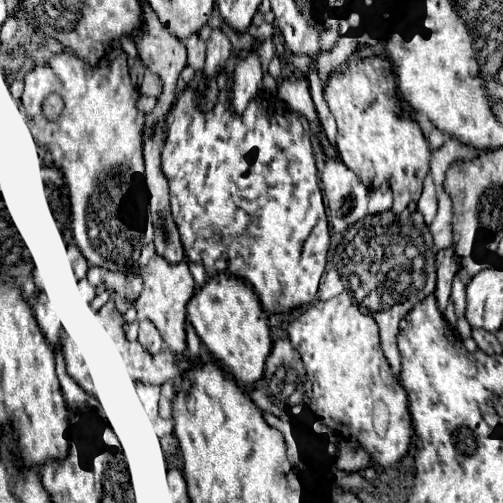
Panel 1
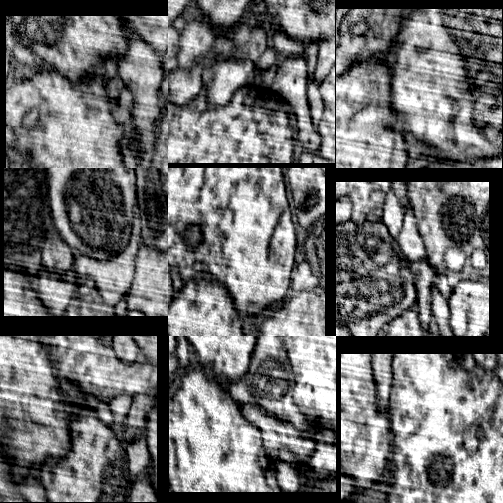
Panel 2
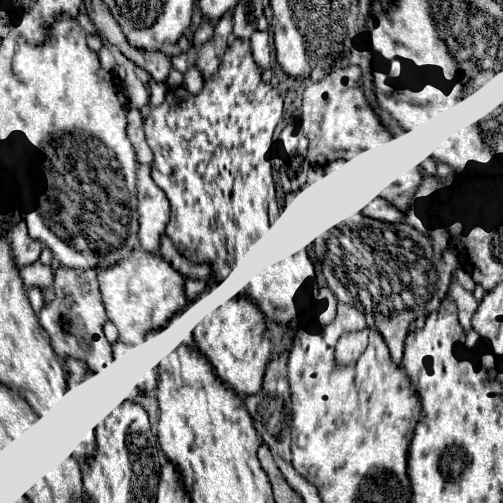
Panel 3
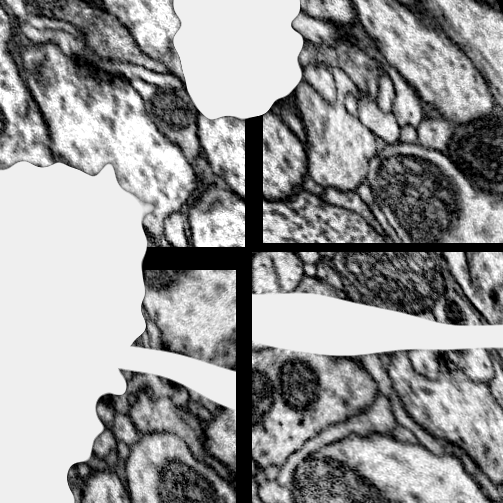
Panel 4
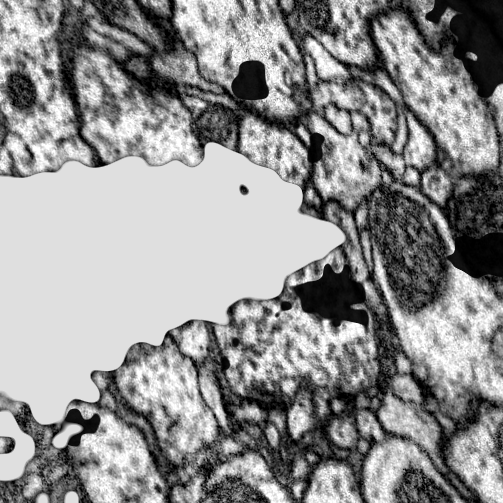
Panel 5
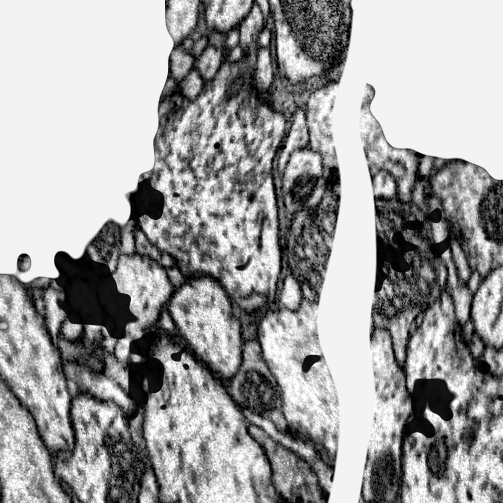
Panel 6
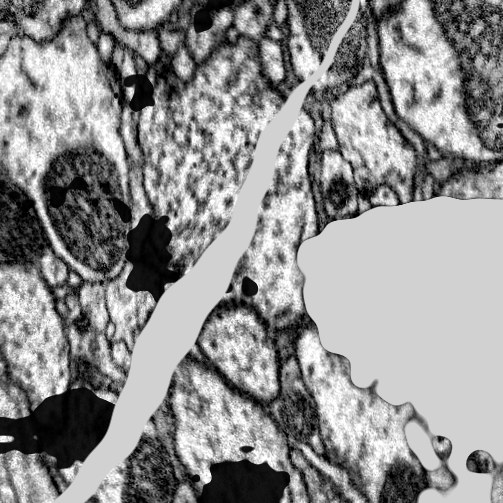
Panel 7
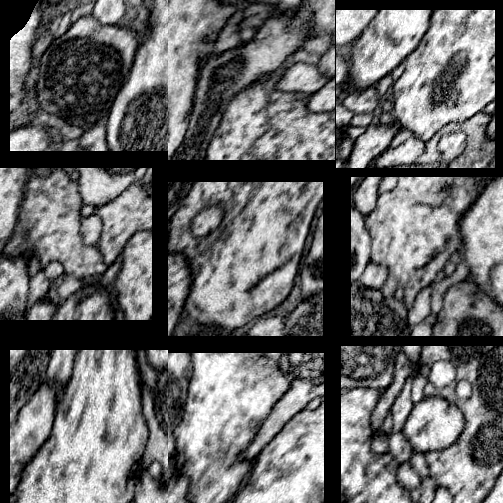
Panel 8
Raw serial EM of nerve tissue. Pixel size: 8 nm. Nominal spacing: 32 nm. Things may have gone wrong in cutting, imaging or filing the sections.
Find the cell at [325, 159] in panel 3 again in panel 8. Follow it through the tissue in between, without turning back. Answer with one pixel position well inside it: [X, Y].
[416, 230]

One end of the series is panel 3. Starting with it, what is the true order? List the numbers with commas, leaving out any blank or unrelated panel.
3, 7, 6, 4, 5, 1, 2, 8

